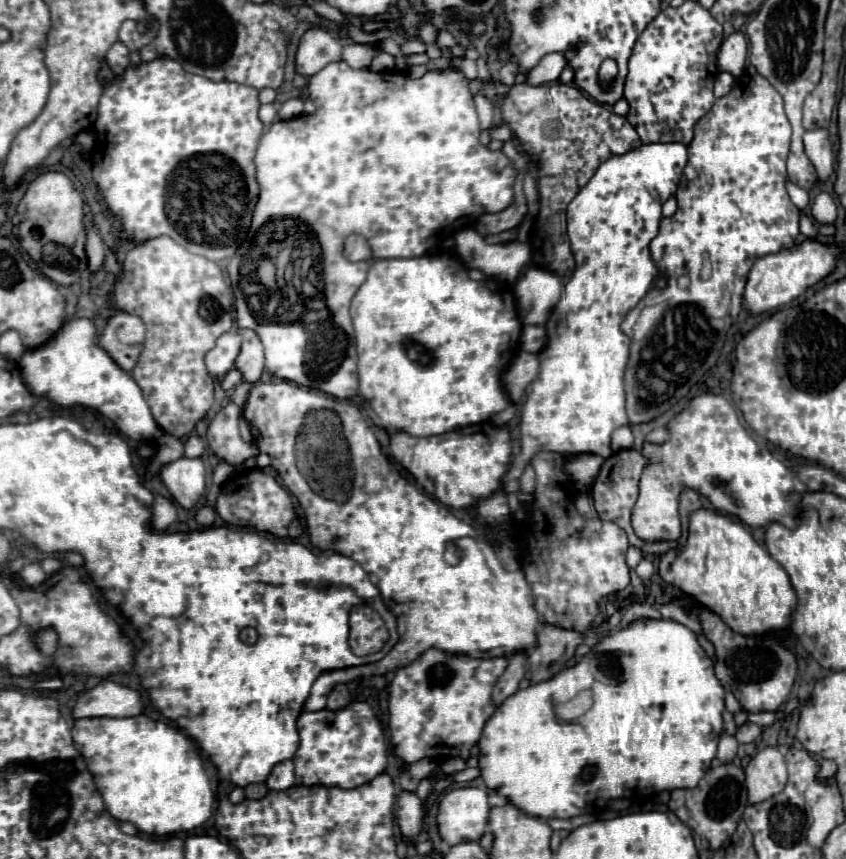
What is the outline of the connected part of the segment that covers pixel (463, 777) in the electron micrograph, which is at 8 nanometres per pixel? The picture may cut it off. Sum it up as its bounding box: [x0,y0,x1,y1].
[447,769,479,783]

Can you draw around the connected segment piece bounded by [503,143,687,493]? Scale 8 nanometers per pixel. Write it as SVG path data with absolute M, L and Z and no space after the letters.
M683 143L641 145L623 157L611 157L611 161L599 165L591 181L569 203L567 229L575 257L575 273L565 287L563 299L553 311L555 319L547 323L547 347L539 353L541 369L537 379L531 383L521 411L521 453L511 461L511 467L503 477L505 493L519 491L519 477L537 451L549 449L565 455L593 453L607 459L613 453L611 433L629 425L623 381L631 339L621 331L621 323L625 315L647 295L647 291L655 287L659 289L665 283L659 279L659 269L649 253L649 243L659 233L661 207L675 195L685 165L687 147Z

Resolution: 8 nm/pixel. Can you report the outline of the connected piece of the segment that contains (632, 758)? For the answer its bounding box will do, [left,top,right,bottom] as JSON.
[479,619,725,819]

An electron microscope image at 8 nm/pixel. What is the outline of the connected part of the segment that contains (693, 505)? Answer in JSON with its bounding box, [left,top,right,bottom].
[679,489,703,535]

